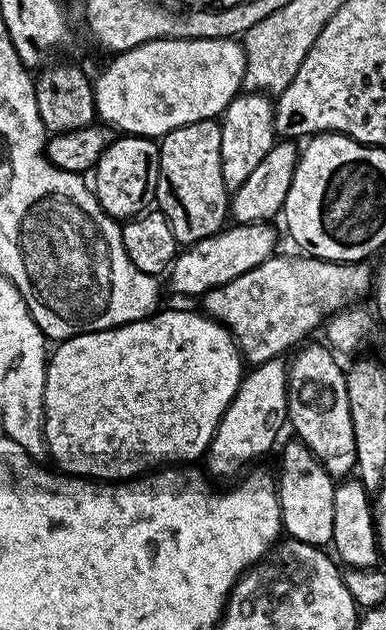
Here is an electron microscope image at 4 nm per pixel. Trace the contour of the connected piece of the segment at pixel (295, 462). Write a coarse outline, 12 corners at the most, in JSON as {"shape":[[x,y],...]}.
{"shape":[[299,440],[280,454],[289,539],[327,547],[337,483]]}

